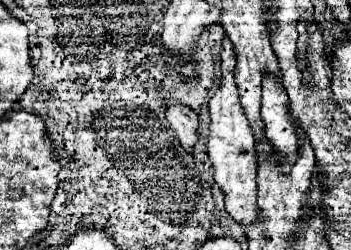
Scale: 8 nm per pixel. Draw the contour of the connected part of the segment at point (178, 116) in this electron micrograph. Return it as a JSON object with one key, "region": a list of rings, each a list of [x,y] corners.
{"region":[[[171,105],[167,109],[167,119],[171,123],[171,129],[177,133],[183,149],[187,153],[193,153],[193,145],[199,139],[197,127],[199,127],[199,119],[197,113],[185,105]]]}

